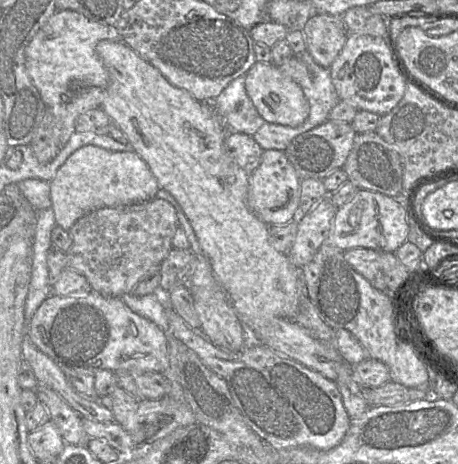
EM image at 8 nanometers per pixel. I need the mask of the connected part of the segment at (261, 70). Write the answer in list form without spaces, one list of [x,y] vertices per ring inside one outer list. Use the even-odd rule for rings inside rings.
[[[257,62],[245,74],[245,89],[256,110],[266,123],[289,127],[301,125],[309,115],[309,102],[303,89],[284,75],[272,62]]]

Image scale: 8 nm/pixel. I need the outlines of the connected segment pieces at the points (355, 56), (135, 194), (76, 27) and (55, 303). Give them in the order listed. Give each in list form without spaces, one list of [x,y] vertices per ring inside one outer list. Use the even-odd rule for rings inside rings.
[[[348,34],[342,51],[327,69],[340,100],[358,110],[367,110],[380,116],[390,112],[400,102],[409,82],[385,39],[370,35]]]
[[[94,145],[77,149],[50,181],[56,225],[66,231],[84,215],[104,207],[118,207],[157,198],[157,179],[146,162],[132,149],[110,151]]]
[[[57,10],[52,17],[44,24],[43,27],[37,32],[37,34],[33,37],[30,43],[27,45],[25,49],[25,62],[26,69],[29,77],[31,78],[34,86],[37,88],[43,103],[45,104],[45,108],[51,109],[53,114],[53,129],[54,129],[54,142],[55,145],[59,147],[59,149],[63,148],[66,143],[69,141],[71,135],[75,132],[75,121],[76,119],[84,112],[94,109],[100,108],[105,96],[105,90],[107,88],[109,82],[109,75],[106,67],[104,66],[101,59],[98,57],[96,53],[96,45],[101,40],[112,40],[117,41],[121,40],[120,35],[115,26],[95,22],[83,16],[82,14],[73,11],[73,10]]]
[[[95,291],[59,296],[52,293],[35,312],[27,337],[67,376],[76,372],[94,375],[99,370],[163,373],[168,366],[168,333],[147,318],[135,313],[119,297]]]

